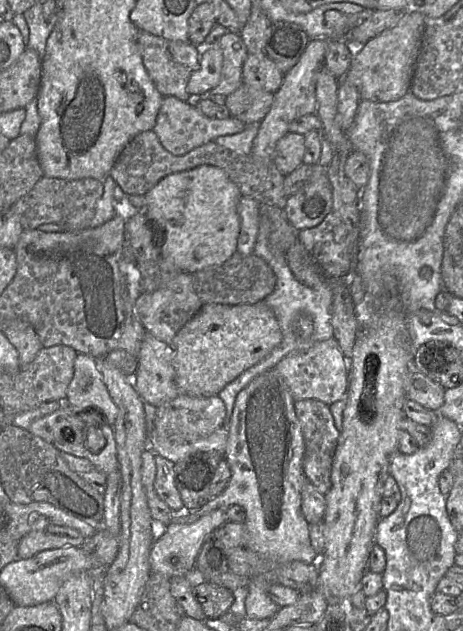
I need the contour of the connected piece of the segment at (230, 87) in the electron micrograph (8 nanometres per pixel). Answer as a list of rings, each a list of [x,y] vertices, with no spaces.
[[[227,32],[217,41],[223,53],[221,78],[218,85],[209,94],[228,96],[242,83],[242,67],[248,51],[239,34]]]

